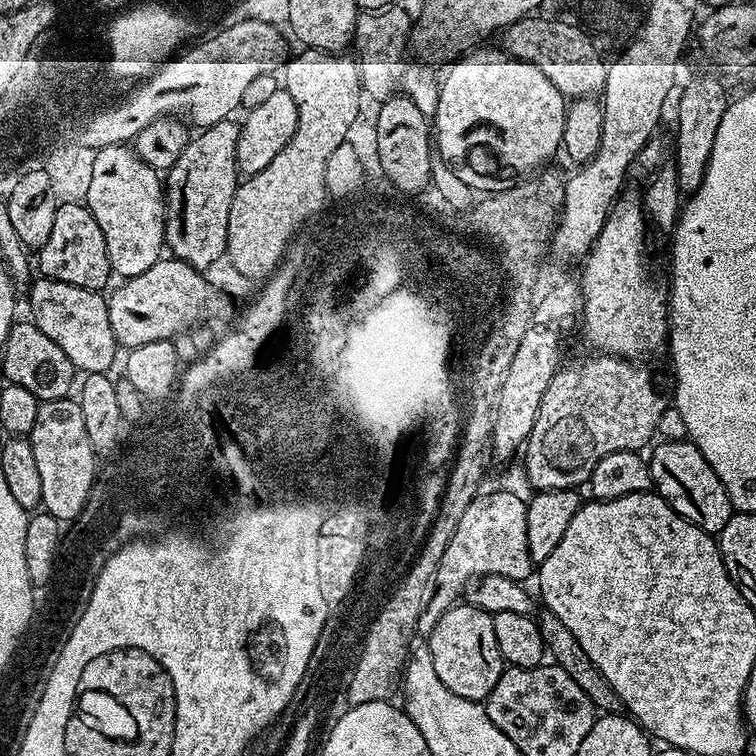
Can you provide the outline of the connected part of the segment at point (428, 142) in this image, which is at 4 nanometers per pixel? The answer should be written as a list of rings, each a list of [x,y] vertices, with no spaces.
[[[389,96],[379,105],[378,110],[378,158],[381,159],[386,178],[400,194],[419,194],[433,179],[434,140],[430,135],[430,120],[427,115],[424,117],[423,110],[416,104],[419,103],[410,96]]]

